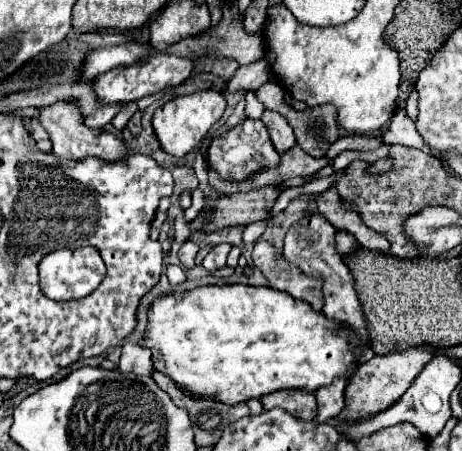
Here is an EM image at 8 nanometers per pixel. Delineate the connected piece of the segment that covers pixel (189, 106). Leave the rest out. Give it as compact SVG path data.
M197 90L187 96L177 96L163 106L159 106L153 114L153 130L161 142L161 148L173 156L185 156L195 146L199 146L201 138L209 132L209 128L221 118L225 110L225 96L219 90Z

